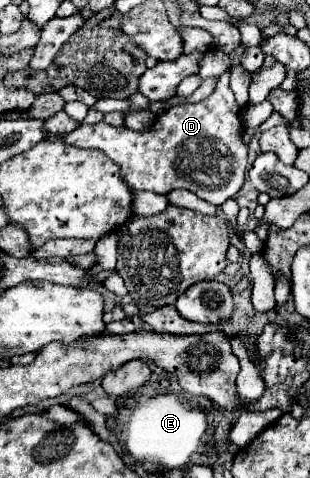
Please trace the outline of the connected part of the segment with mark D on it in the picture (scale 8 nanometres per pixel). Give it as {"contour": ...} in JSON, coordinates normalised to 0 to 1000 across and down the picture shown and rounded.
{"contour":[[[771,94],[739,113],[745,140],[713,157],[668,207],[629,220],[552,224],[500,249],[487,274],[429,274],[403,262],[358,266],[319,253],[313,262],[255,262],[210,287],[210,299],[339,320],[390,354],[390,374],[423,400],[539,408],[558,395],[603,395],[700,433],[719,429],[777,400],[797,358],[797,308],[777,299],[777,228],[739,182],[745,142],[774,136],[787,107],[790,96]]]}

